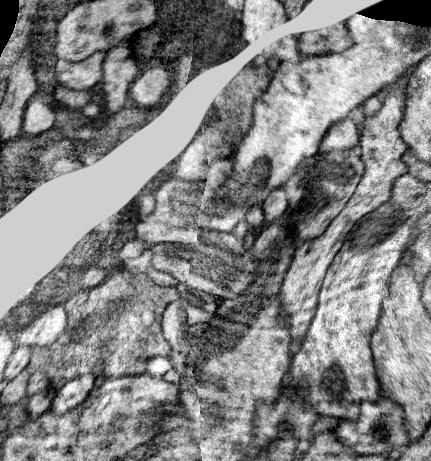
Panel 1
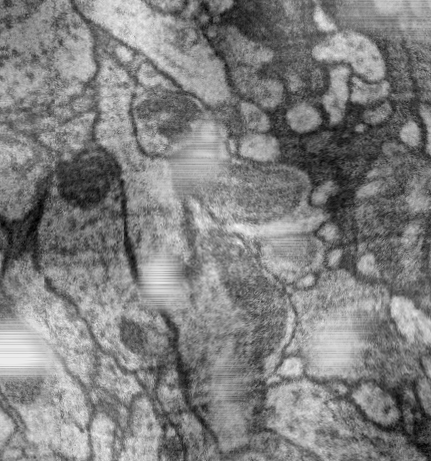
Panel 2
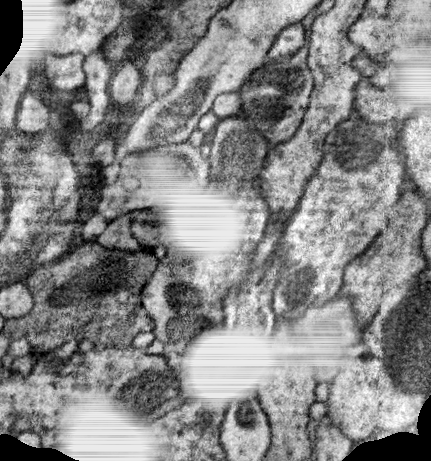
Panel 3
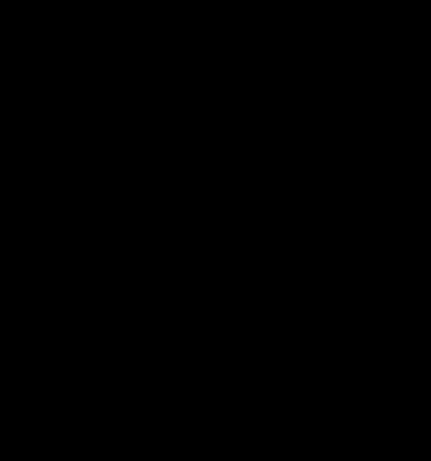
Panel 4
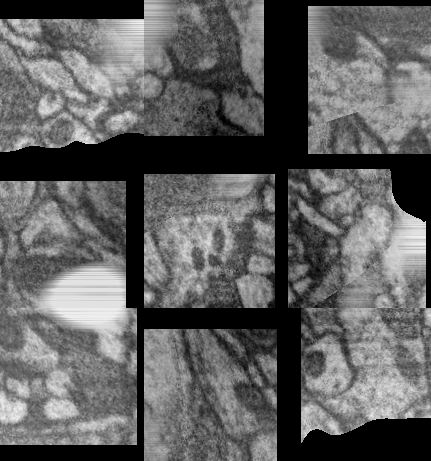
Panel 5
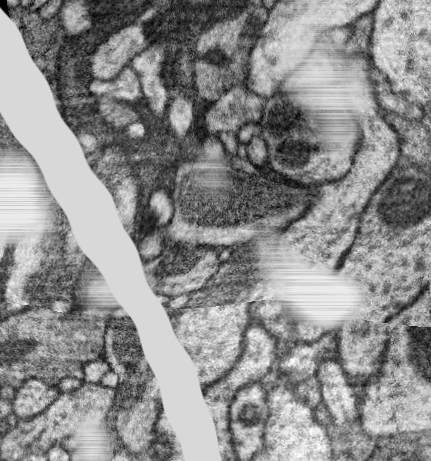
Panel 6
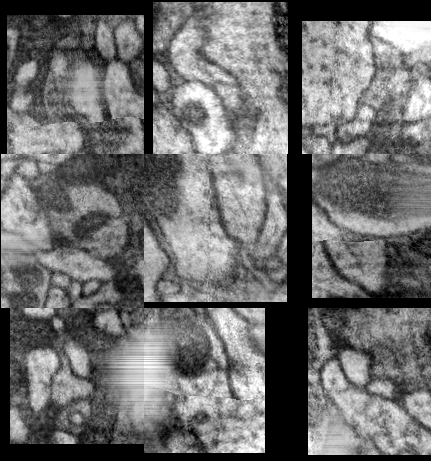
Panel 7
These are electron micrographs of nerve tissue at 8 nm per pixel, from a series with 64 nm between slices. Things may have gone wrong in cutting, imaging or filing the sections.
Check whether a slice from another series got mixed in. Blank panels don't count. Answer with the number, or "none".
none

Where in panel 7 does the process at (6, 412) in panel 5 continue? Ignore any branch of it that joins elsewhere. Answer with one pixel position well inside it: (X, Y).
(58, 304)

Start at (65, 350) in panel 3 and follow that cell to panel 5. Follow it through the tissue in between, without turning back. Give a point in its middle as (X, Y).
(88, 73)

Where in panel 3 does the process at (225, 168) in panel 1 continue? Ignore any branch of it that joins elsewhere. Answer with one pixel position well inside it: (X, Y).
(162, 84)

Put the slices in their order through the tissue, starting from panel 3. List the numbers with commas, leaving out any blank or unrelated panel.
3, 1, 2, 6, 7, 5

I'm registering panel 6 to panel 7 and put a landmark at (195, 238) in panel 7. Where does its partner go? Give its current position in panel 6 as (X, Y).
(410, 393)

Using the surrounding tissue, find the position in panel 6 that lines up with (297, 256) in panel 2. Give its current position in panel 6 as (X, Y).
(179, 268)

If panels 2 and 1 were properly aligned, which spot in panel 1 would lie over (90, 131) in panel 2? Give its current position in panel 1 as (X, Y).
(392, 194)

